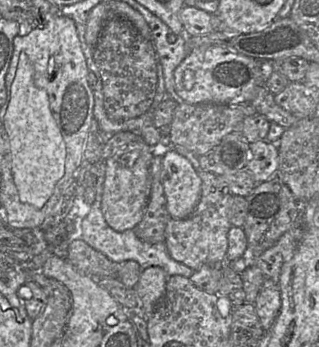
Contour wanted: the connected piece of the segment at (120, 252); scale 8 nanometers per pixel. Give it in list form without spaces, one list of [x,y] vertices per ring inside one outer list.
[[[101,162],[98,165],[98,176],[95,185],[95,200],[91,205],[91,209],[87,216],[82,220],[82,237],[81,240],[90,245],[93,249],[104,254],[109,260],[114,263],[123,263],[128,260],[136,261],[141,269],[146,269],[150,266],[161,267],[168,277],[170,276],[183,276],[189,278],[193,274],[193,270],[186,265],[175,261],[171,258],[165,242],[148,243],[139,239],[134,230],[126,230],[124,232],[114,231],[106,222],[102,210],[101,210],[101,199],[102,199],[102,187],[105,178],[105,162]]]

